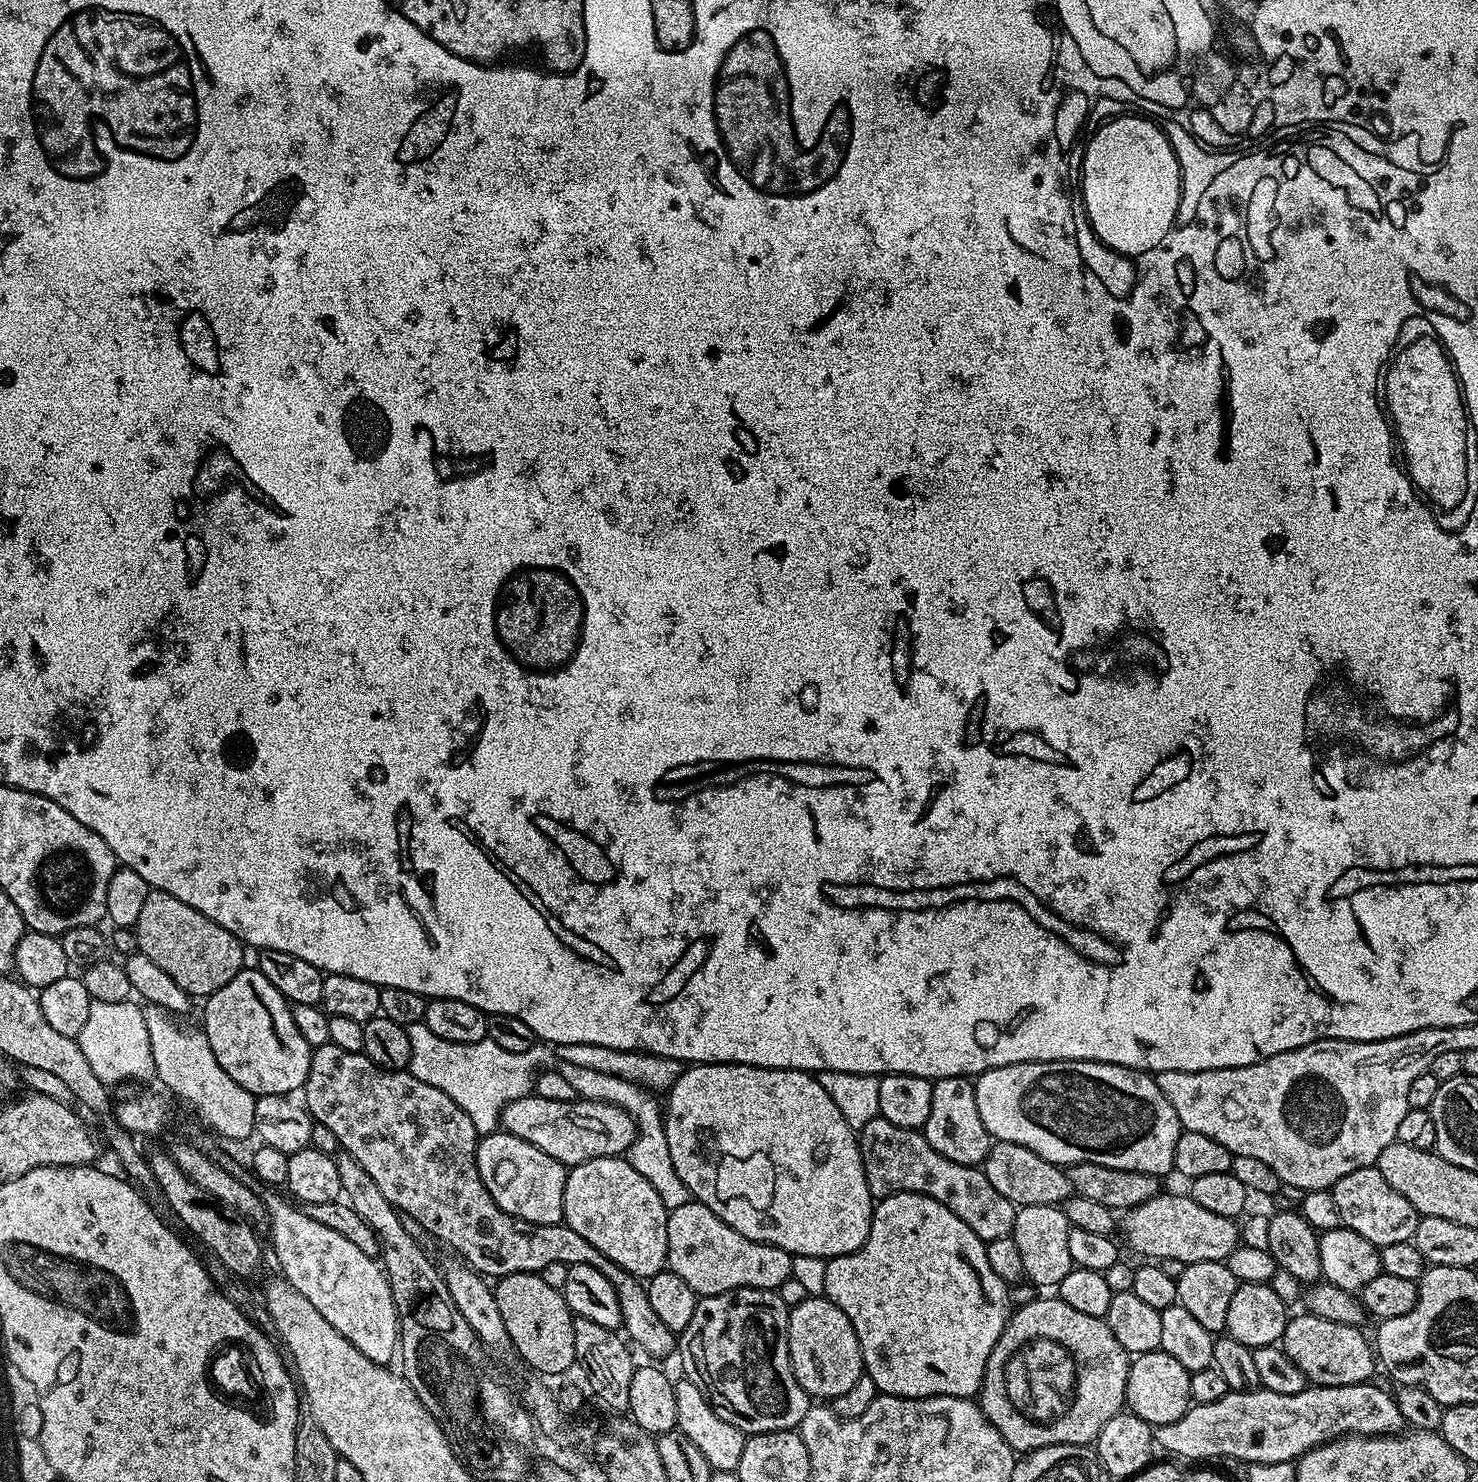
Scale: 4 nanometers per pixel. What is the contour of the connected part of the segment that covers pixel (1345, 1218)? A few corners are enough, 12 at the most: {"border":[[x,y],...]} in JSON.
{"border":[[1375,1168],[1331,1188],[1341,1225],[1377,1248],[1421,1215]]}

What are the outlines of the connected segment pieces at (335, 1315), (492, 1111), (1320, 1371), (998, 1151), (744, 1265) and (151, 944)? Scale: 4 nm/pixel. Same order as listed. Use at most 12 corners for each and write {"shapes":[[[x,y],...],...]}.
{"shapes":[[[257,1176],[281,1275],[364,1357],[389,1365],[383,1267]],[[407,1025],[418,1082],[442,1090],[497,1131],[529,1095],[553,1049],[522,1054],[498,1042],[446,1042]],[[1299,1314],[1284,1352],[1312,1386],[1367,1384],[1377,1371],[1363,1331]],[[996,1140],[982,1170],[1022,1208],[1073,1195],[1061,1165]],[[714,1210],[669,1211],[667,1271],[697,1297],[779,1290],[792,1253]],[[149,890],[138,951],[193,998],[242,968],[242,941]]]}

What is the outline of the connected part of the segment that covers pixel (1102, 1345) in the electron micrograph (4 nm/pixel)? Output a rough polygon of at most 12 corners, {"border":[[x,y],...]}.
{"border":[[1059,1298],[1015,1309],[982,1378],[1017,1454],[1091,1445],[1130,1356]]}

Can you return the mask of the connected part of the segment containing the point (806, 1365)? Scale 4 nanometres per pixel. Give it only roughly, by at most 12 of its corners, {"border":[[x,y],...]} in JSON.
{"border":[[827,1296],[788,1310],[798,1386],[830,1402],[865,1375],[854,1326]]}

